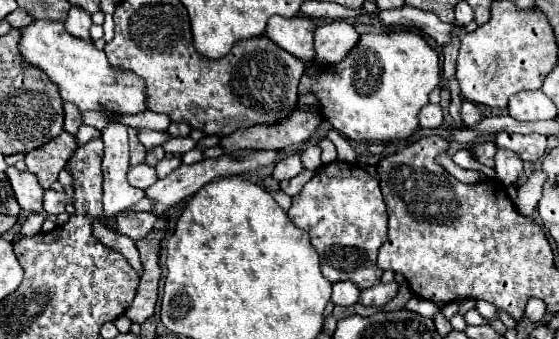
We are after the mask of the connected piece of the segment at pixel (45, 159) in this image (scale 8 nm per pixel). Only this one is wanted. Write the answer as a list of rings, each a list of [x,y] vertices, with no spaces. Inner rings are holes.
[[[62,131],[54,141],[48,141],[46,145],[26,153],[26,167],[40,179],[40,185],[48,189],[58,179],[58,173],[68,163],[74,149],[74,137]]]

